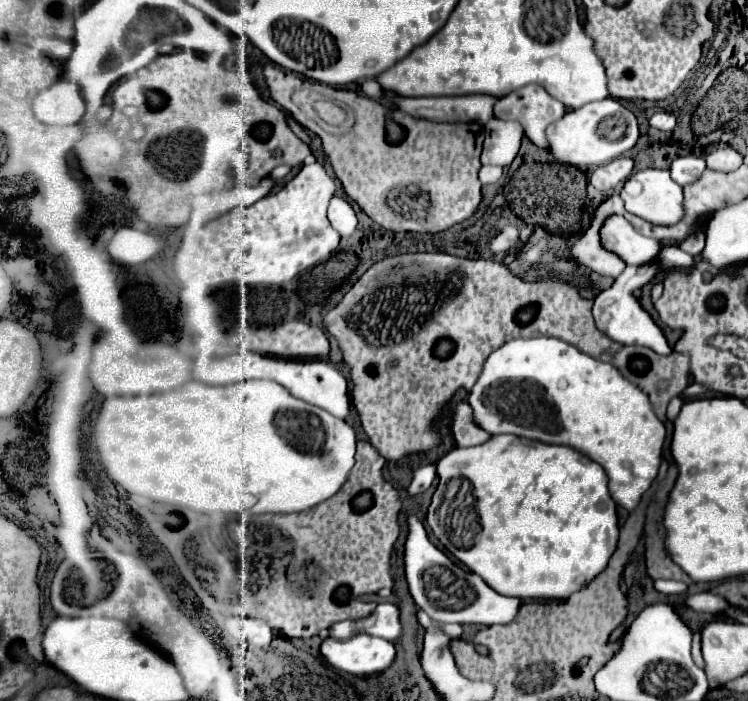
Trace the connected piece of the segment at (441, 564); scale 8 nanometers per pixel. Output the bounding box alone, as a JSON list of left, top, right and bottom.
[404,516,522,624]

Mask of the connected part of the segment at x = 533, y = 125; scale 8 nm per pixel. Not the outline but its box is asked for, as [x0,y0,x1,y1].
[494,84,564,148]

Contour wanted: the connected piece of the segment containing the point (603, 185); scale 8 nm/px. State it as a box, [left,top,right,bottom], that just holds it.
[590,158,632,192]

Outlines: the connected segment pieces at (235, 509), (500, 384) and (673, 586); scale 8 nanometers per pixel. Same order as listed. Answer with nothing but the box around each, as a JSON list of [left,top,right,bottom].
[[94,380,356,516],[468,336,666,512],[654,580,688,594]]

